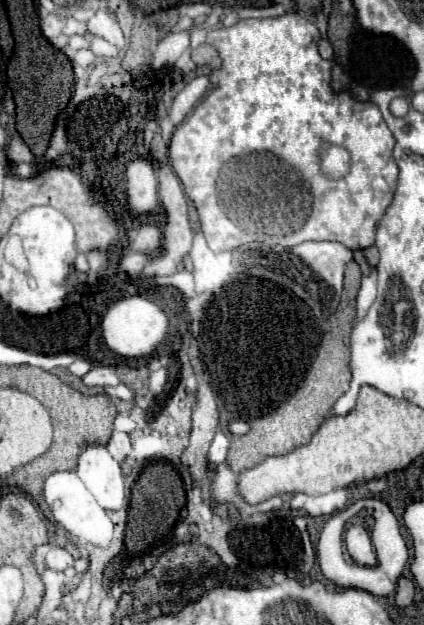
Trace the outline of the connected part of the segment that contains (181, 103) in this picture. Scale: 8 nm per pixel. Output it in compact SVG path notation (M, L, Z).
M196 76L194 80L190 80L184 86L184 90L174 98L174 102L172 102L170 110L168 110L168 120L178 126L186 118L186 114L198 104L198 100L204 96L204 92L208 88L210 88L208 76Z

